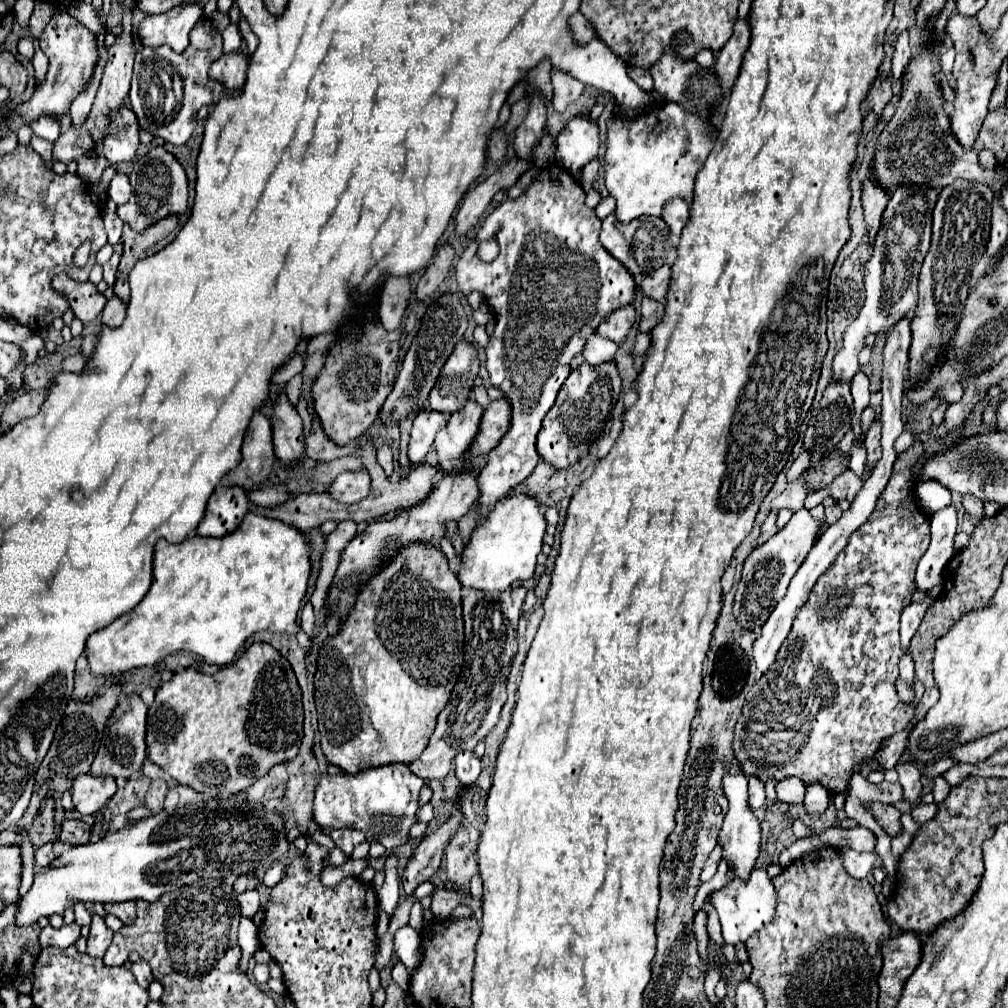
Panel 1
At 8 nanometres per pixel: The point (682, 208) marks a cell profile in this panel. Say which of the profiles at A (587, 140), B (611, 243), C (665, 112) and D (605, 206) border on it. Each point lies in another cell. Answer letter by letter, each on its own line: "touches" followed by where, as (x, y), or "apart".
A: apart
B: touches (667, 226)
C: touches (671, 199)
D: apart

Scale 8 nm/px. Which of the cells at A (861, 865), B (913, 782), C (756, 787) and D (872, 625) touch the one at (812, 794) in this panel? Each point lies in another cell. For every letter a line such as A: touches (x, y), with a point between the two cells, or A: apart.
A: apart
B: apart
C: apart
D: touches (822, 785)

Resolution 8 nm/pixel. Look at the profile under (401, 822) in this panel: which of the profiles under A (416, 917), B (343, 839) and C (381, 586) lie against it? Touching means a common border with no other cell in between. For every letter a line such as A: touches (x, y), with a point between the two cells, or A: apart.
A: apart
B: touches (352, 829)
C: touches (375, 767)

